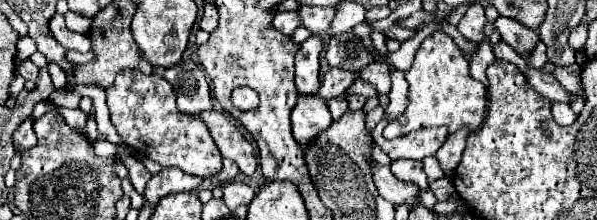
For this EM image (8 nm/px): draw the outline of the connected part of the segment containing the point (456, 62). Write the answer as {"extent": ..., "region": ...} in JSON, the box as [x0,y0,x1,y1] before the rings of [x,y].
{"extent":[385,31,487,139],"region":[[[435,31],[421,43],[405,79],[409,83],[409,107],[397,121],[385,127],[385,139],[397,139],[421,127],[445,125],[449,133],[455,133],[463,125],[469,125],[471,129],[481,125],[487,109],[485,87],[469,75],[469,63],[447,33]]]}

